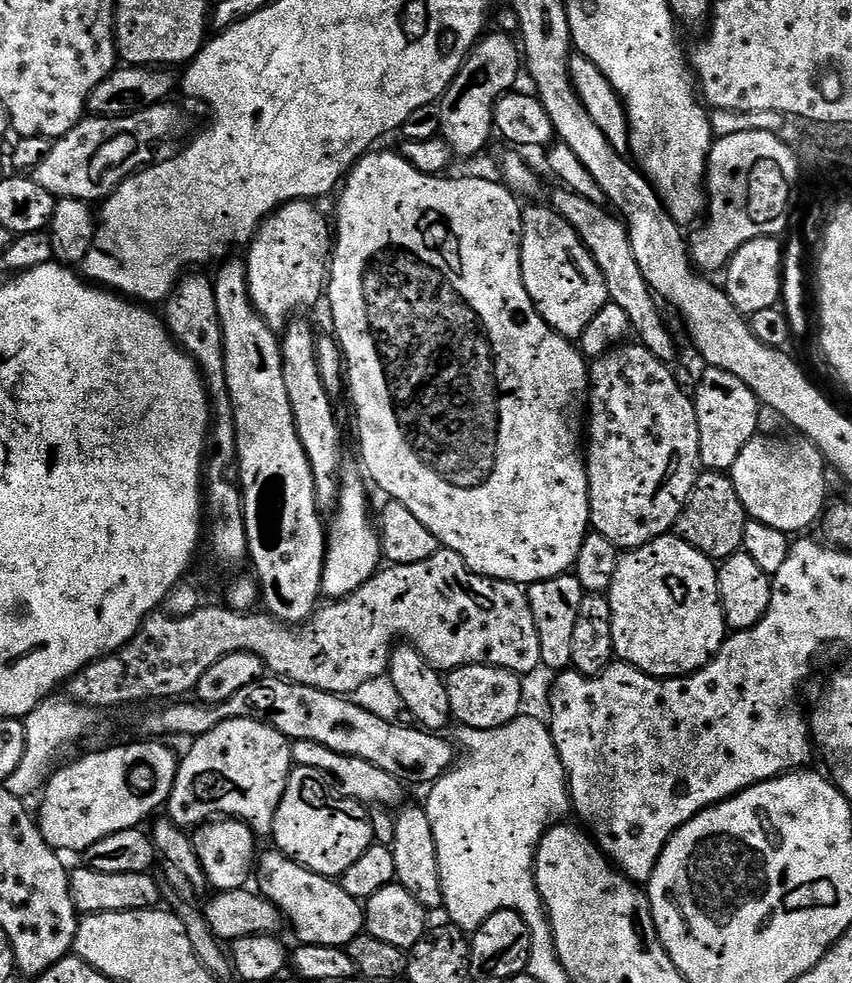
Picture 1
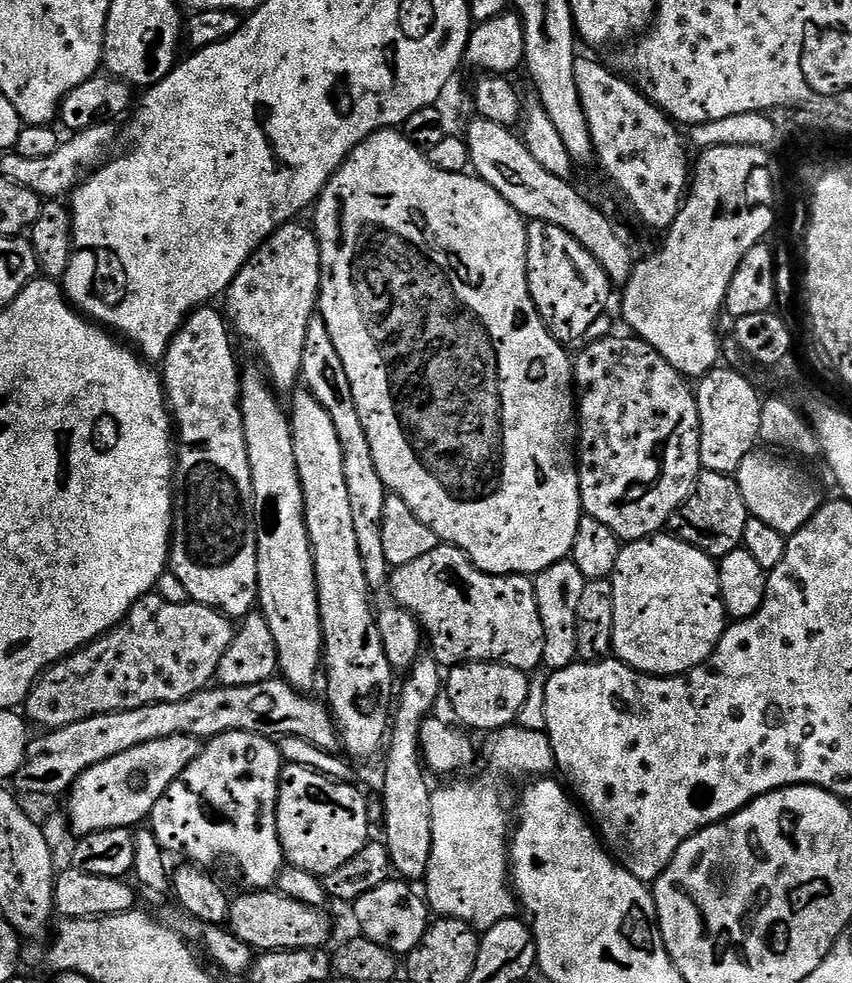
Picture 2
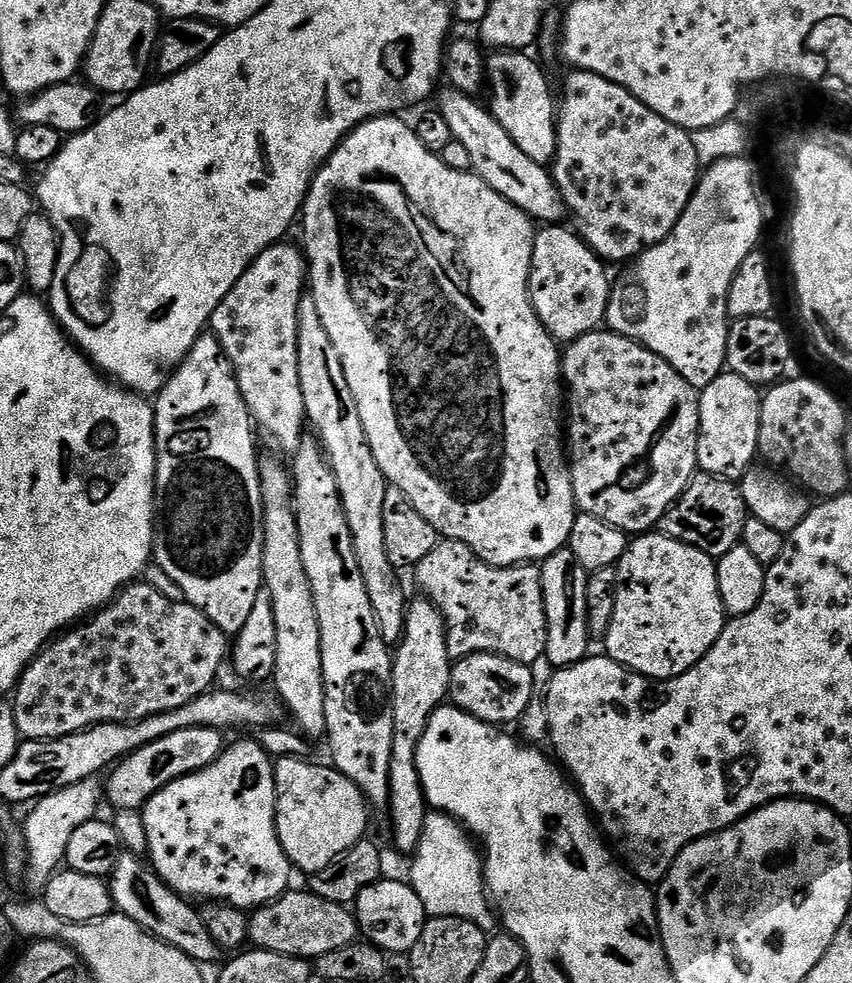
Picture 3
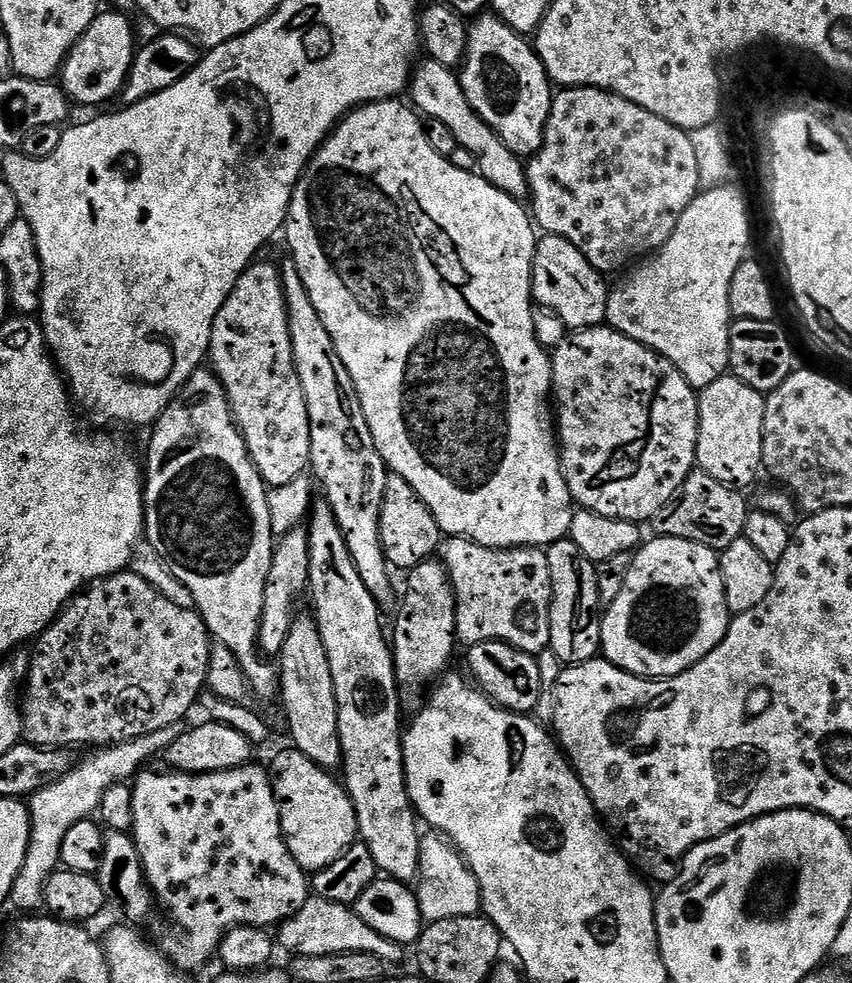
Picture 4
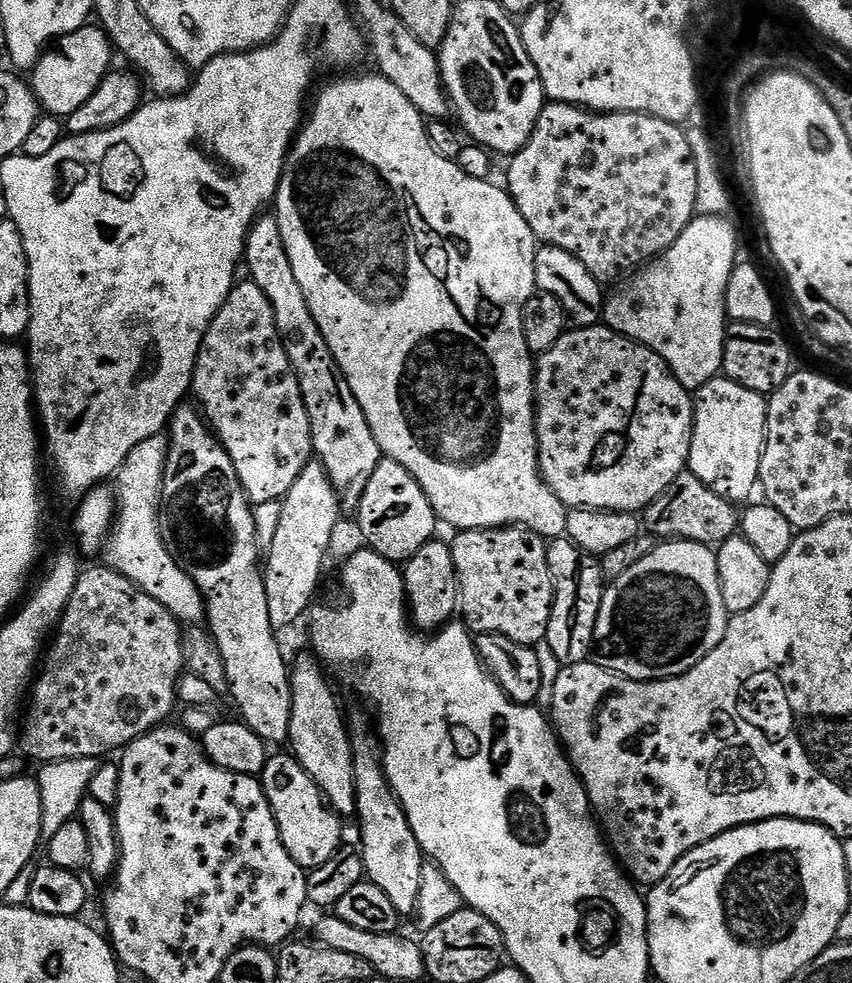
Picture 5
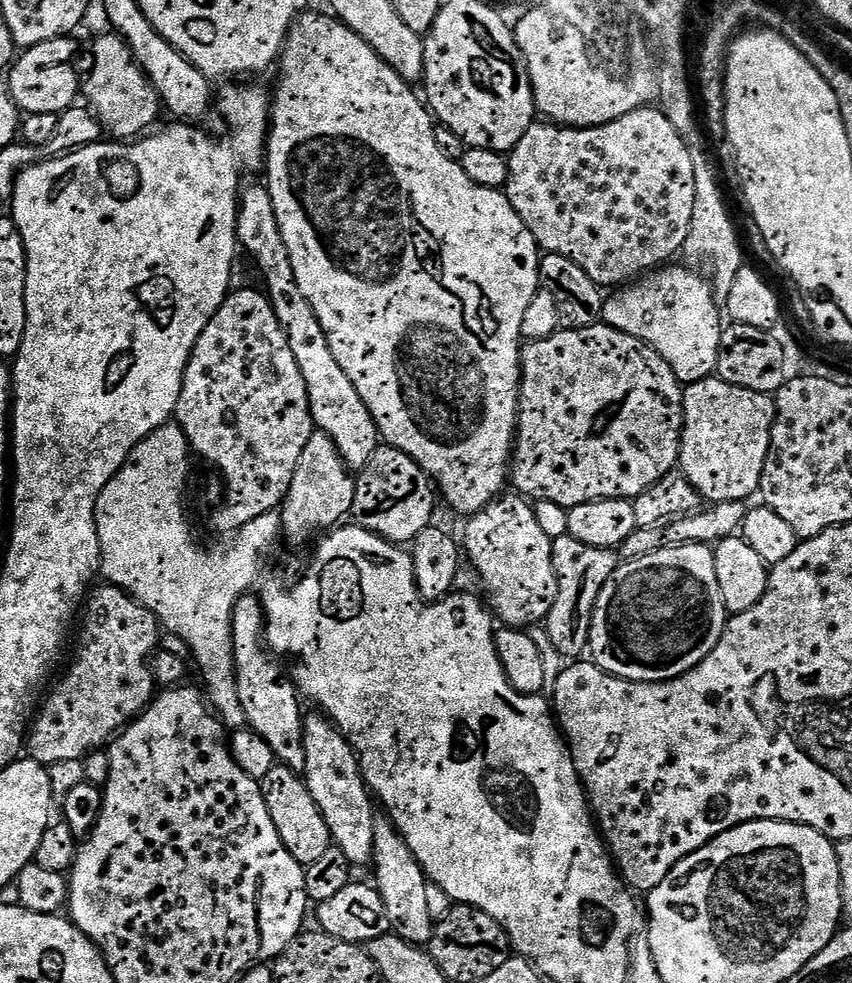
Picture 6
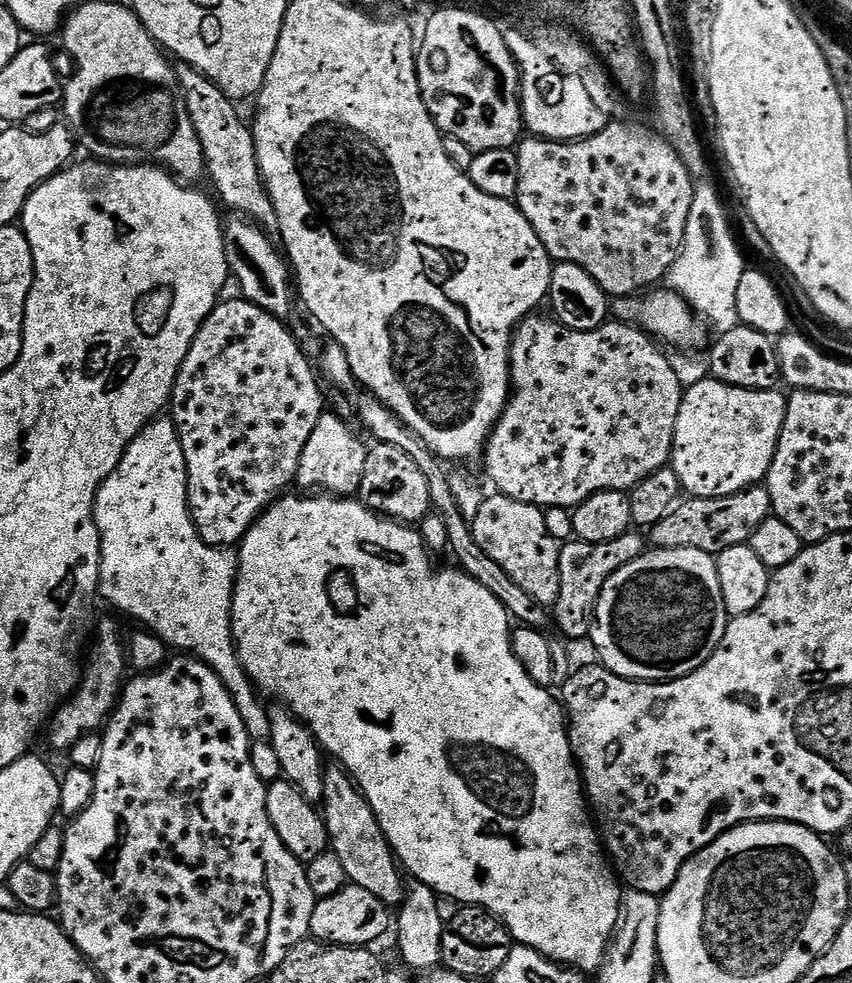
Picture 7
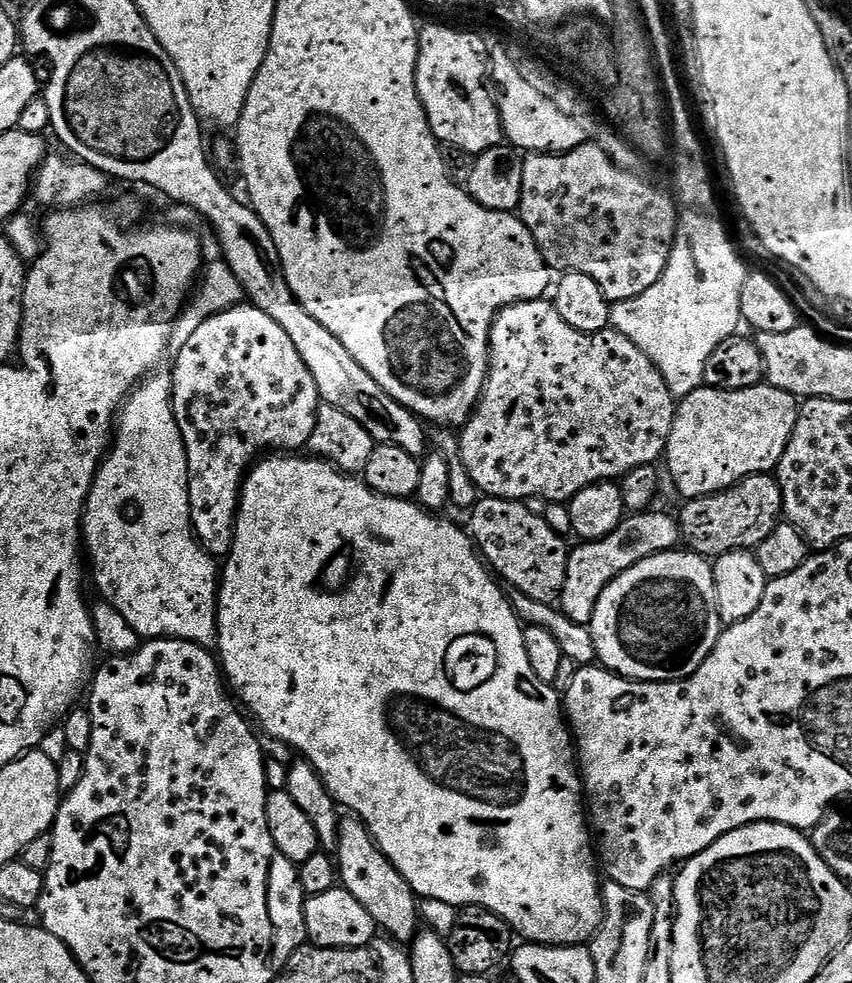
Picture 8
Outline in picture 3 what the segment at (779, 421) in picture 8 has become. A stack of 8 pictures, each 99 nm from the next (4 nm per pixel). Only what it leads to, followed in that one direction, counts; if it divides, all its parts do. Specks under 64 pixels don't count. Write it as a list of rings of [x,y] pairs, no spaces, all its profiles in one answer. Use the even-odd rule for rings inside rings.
[[[728,370],[714,378],[710,386],[703,388],[699,397],[700,437],[696,451],[699,471],[708,472],[711,476],[720,476],[724,480],[739,482],[758,460],[761,389],[746,378]]]

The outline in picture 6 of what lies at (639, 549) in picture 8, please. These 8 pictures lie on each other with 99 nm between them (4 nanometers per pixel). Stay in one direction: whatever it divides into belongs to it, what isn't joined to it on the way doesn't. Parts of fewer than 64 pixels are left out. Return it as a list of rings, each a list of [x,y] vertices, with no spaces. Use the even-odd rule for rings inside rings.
[[[566,535],[552,542],[552,561],[558,578],[558,598],[554,598],[554,606],[546,621],[548,640],[558,655],[580,658],[583,652],[585,655],[589,651],[588,639],[598,594],[616,573],[618,556],[611,548],[586,546],[586,542],[578,542],[578,538]]]

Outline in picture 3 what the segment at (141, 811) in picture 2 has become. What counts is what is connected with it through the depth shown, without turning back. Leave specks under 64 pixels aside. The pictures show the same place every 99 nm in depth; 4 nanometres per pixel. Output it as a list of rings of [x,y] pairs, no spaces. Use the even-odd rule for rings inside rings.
[[[191,728],[166,734],[150,746],[142,746],[137,752],[131,752],[111,769],[112,777],[106,780],[106,800],[113,804],[113,809],[143,809],[149,798],[162,790],[180,776],[188,776],[199,768],[205,768],[215,762],[226,747],[225,733],[218,728]]]

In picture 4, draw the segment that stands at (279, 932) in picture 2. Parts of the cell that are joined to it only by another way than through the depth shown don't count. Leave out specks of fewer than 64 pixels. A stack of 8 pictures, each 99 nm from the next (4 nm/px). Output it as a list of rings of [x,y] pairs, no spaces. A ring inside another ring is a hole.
[[[312,894],[309,895],[308,901],[304,903],[295,914],[288,917],[279,925],[280,940],[278,936],[278,944],[285,948],[286,951],[292,952],[293,957],[297,956],[321,956],[322,954],[346,954],[347,952],[365,952],[366,954],[374,954],[383,960],[385,965],[392,966],[403,958],[406,952],[405,945],[387,940],[382,934],[378,934],[378,930],[370,930],[370,926],[366,926],[366,922],[362,922],[362,918],[356,913],[355,907],[347,904],[339,904],[338,902],[330,902],[326,898]]]

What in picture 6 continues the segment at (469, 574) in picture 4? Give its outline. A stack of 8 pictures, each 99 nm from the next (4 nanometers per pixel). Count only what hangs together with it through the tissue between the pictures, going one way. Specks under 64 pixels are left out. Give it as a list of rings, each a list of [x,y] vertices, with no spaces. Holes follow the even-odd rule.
[[[519,494],[501,495],[491,500],[480,512],[473,512],[467,517],[468,525],[464,528],[462,548],[466,560],[472,563],[474,571],[480,575],[484,588],[488,591],[486,604],[494,613],[495,619],[501,625],[510,628],[531,629],[531,624],[543,625],[547,621],[550,610],[554,606],[554,598],[558,598],[558,578],[554,574],[552,561],[552,540],[538,526],[535,507],[525,497]]]

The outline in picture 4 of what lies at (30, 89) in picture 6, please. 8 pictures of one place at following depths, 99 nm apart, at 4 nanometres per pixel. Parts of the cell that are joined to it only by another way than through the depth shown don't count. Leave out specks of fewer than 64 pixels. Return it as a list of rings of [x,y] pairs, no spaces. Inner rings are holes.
[[[115,10],[101,11],[90,22],[86,34],[68,52],[64,66],[58,73],[59,83],[69,101],[80,104],[104,104],[121,95],[124,83],[130,74],[130,66],[136,57],[138,39],[132,33],[132,24],[127,15]]]

